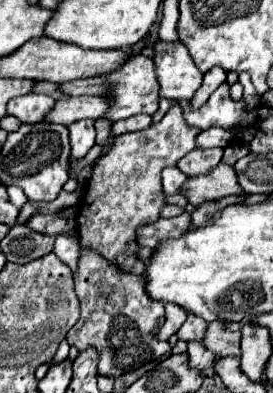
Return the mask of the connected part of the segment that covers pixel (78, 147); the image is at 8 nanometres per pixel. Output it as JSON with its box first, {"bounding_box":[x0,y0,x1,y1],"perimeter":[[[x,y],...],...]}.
{"bounding_box":[69,120,95,164],"perimeter":[[[79,120],[69,124],[69,140],[71,140],[71,164],[85,158],[89,148],[95,144],[95,122],[93,120]]]}

